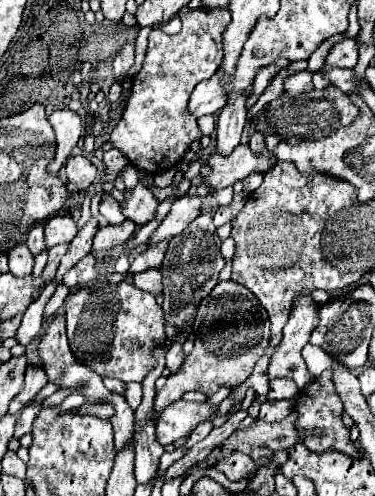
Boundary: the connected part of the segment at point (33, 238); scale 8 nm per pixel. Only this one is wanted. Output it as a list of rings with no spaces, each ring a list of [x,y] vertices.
[[[35,223],[35,225],[27,231],[27,235],[25,235],[25,245],[29,247],[29,251],[31,251],[33,255],[37,255],[37,253],[41,253],[41,251],[45,249],[45,241],[43,241],[43,225]]]

